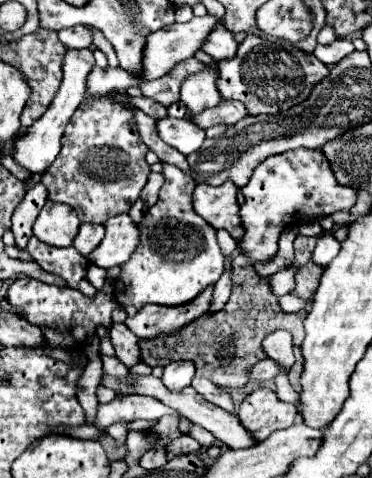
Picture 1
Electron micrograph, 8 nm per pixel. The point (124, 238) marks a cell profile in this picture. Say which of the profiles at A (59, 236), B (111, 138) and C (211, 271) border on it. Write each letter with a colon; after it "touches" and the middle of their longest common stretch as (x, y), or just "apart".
A: apart
B: touches (112, 216)
C: touches (135, 247)

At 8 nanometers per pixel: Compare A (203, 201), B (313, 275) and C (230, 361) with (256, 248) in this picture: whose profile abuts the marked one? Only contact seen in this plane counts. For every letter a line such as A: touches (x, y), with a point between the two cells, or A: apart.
A: touches (241, 223)
B: apart
C: touches (248, 258)

